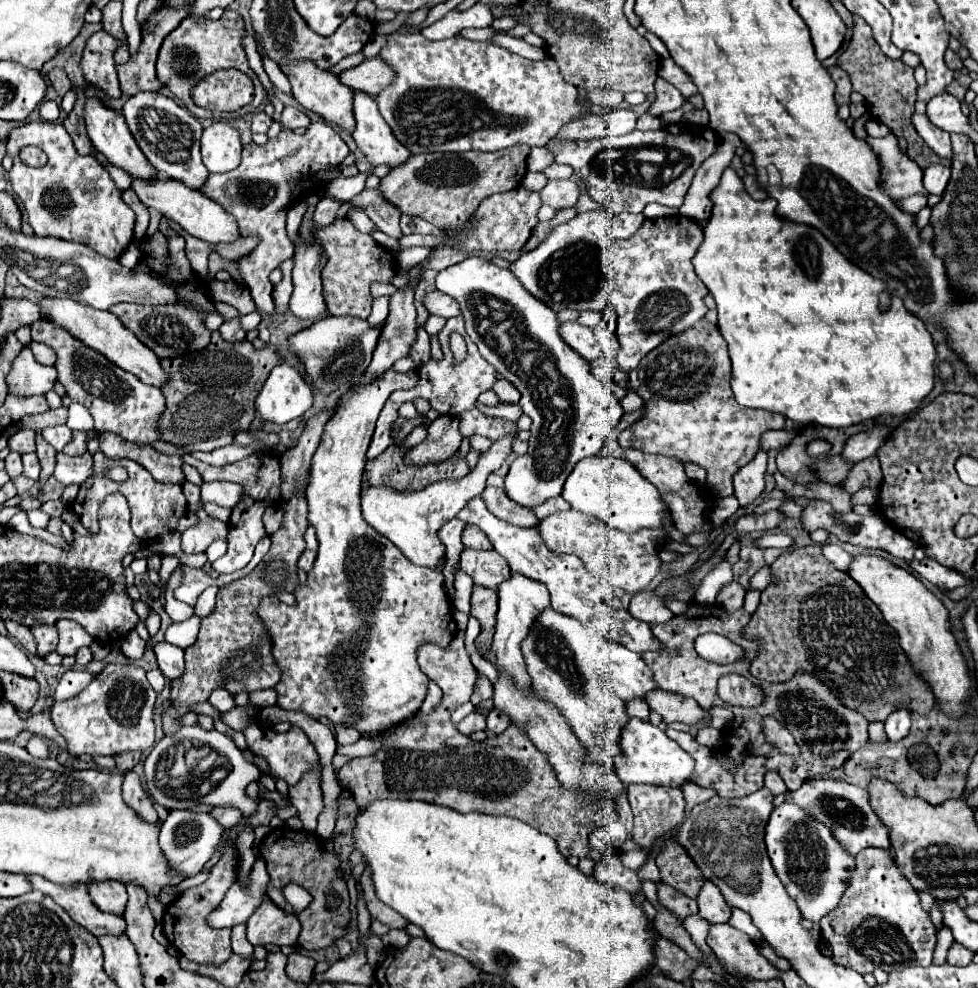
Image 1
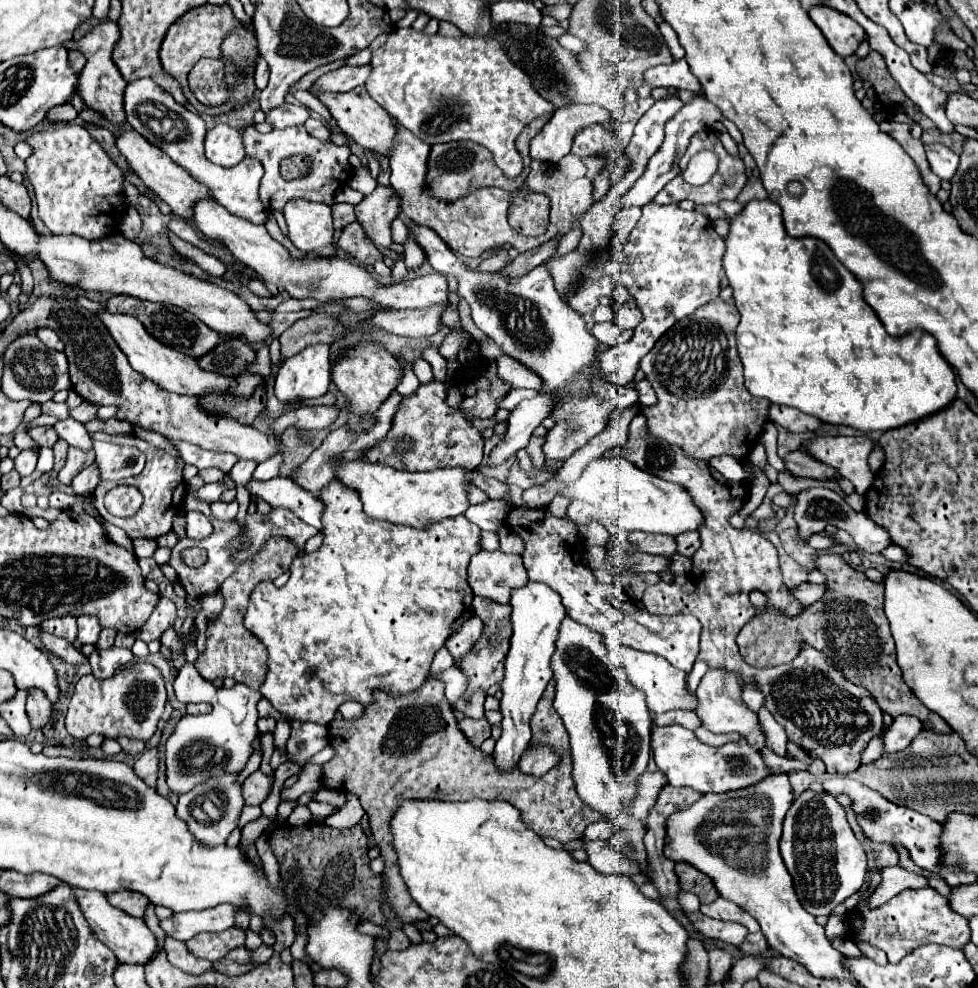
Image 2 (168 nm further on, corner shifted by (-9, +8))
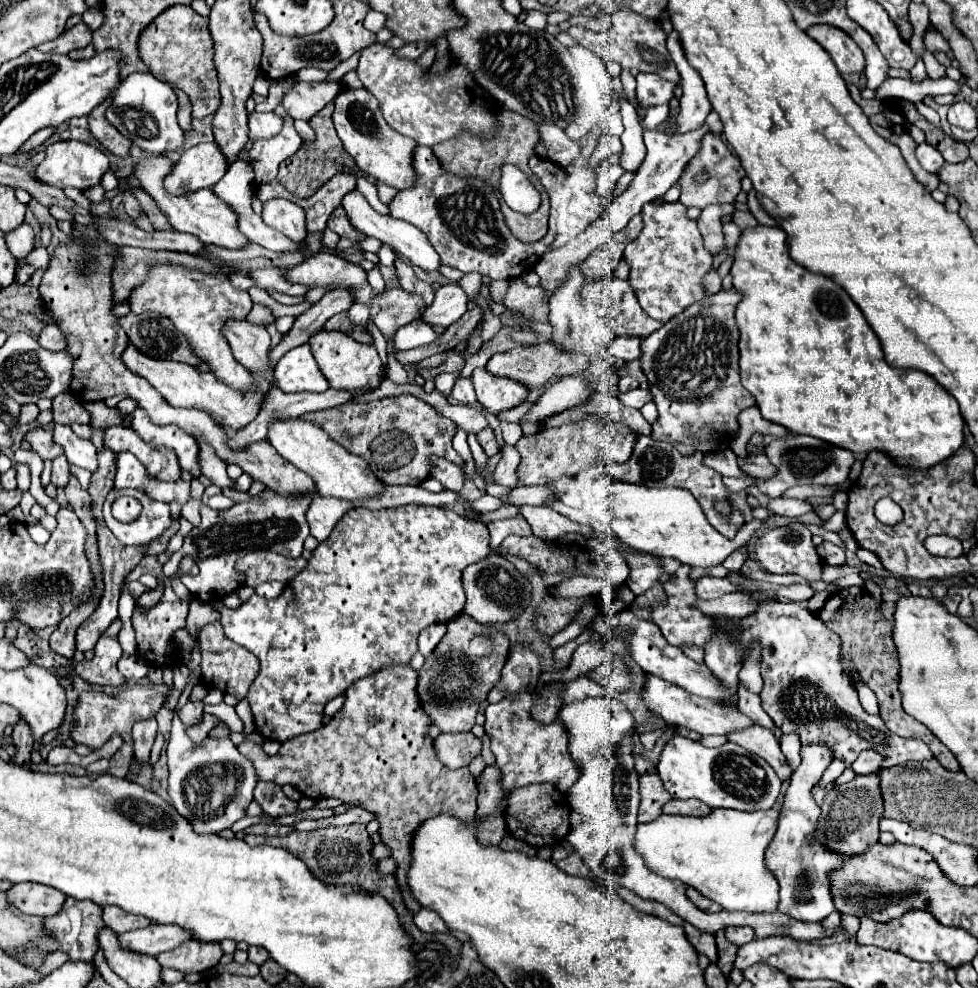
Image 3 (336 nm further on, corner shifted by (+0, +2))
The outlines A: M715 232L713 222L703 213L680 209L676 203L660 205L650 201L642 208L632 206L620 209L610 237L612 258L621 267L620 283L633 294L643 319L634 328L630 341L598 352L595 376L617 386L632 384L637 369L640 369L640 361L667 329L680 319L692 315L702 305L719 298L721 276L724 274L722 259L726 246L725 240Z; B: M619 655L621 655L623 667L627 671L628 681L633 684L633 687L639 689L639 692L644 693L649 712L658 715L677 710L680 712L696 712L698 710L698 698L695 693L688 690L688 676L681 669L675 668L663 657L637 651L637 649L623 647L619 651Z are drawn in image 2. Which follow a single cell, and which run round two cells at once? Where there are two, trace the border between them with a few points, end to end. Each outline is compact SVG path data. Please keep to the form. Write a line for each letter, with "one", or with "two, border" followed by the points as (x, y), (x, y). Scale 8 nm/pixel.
A: two, border (642, 208), (641, 216), (630, 231), (628, 239), (616, 260)
B: one

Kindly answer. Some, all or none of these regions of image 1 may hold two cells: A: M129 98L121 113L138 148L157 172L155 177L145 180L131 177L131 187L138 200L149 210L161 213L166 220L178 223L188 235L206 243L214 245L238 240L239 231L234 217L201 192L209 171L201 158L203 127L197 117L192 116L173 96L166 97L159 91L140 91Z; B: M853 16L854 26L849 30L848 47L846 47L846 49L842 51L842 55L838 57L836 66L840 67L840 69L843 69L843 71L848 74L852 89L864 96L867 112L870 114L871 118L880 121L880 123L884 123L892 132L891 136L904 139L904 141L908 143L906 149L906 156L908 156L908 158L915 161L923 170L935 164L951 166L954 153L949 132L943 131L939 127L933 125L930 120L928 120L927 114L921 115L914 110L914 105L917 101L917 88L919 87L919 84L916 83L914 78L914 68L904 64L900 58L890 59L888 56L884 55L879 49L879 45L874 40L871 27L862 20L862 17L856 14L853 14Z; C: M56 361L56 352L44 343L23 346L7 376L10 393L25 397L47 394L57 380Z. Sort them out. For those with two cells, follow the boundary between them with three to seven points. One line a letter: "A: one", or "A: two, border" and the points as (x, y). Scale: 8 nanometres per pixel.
A: two, border (157, 174), (181, 180), (187, 186), (200, 190)
B: two, border (914, 111), (911, 114), (911, 123), (917, 134), (932, 151), (950, 162)
C: two, border (29, 346), (28, 348), (31, 353), (40, 363), (53, 366)

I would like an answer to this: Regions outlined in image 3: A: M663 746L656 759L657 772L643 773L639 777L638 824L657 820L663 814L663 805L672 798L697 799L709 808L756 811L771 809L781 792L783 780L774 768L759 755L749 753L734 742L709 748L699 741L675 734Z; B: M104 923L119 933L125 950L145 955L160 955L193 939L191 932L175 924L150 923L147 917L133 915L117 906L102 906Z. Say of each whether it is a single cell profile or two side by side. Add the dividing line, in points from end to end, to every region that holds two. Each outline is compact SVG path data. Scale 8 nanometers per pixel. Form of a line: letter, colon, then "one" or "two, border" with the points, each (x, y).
A: two, border (657, 772), (662, 786), (672, 797)
B: two, border (151, 923), (135, 928), (119, 934)

